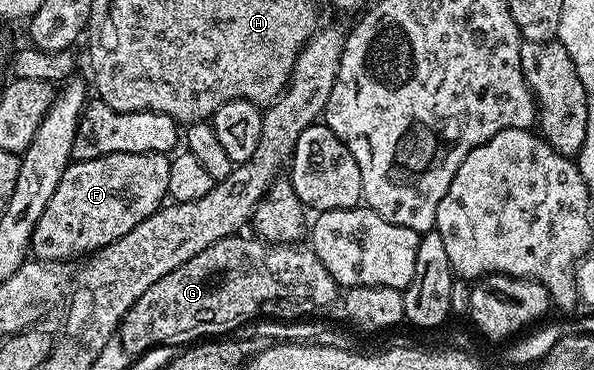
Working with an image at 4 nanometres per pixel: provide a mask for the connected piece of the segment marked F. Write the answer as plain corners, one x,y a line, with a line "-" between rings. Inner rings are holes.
109,153
96,159
71,162
65,169
57,190
53,192
49,205
45,205
41,221
37,221
33,229
30,254
44,263
67,263
71,259
82,260
125,237
125,233
137,229
145,217
164,206
168,198
170,164
170,158
161,153

